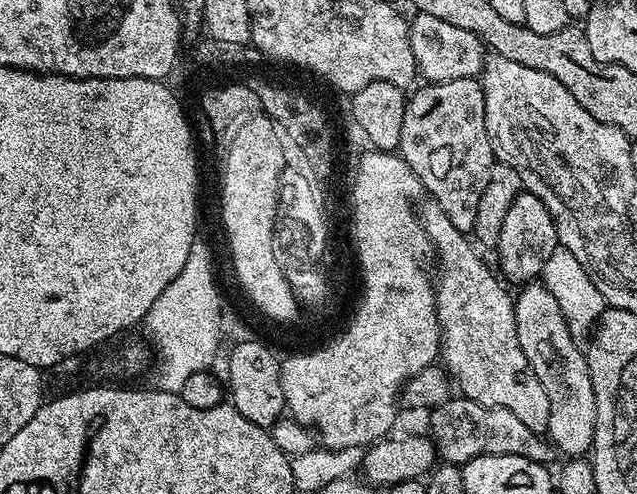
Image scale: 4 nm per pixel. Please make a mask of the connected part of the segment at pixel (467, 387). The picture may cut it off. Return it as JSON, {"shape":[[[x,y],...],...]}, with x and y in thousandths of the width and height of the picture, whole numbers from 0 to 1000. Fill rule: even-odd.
{"shape":[[[669,407],[658,419],[658,449],[667,462],[667,478],[683,502],[683,524],[692,534],[683,549],[683,595],[686,601],[686,648],[692,660],[692,690],[689,719],[695,729],[706,761],[721,777],[725,802],[739,812],[752,812],[752,820],[802,828],[827,868],[840,868],[845,877],[862,870],[862,814],[859,796],[840,763],[840,747],[827,731],[821,715],[821,698],[815,698],[815,674],[808,666],[808,605],[804,595],[793,591],[794,575],[783,563],[782,551],[774,549],[755,526],[755,516],[735,492],[732,478],[714,455],[708,455],[702,431],[689,423],[689,415]]]}

